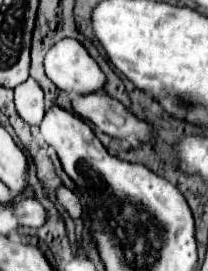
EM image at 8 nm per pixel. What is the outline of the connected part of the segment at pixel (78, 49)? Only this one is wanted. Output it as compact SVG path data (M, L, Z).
M62 39L44 57L46 77L62 91L92 93L104 87L104 73L76 39Z

